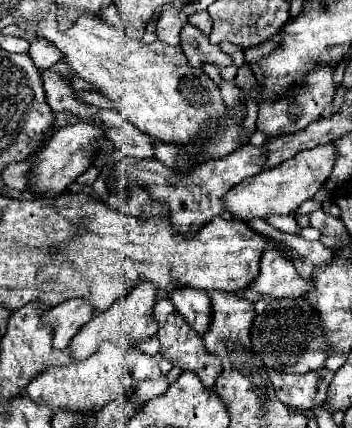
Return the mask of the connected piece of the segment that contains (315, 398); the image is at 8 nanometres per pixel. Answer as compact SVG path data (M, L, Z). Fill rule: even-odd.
M323 368L309 374L291 374L268 369L269 378L275 392L283 404L301 408L303 412L327 404L327 390L333 378L333 372Z

